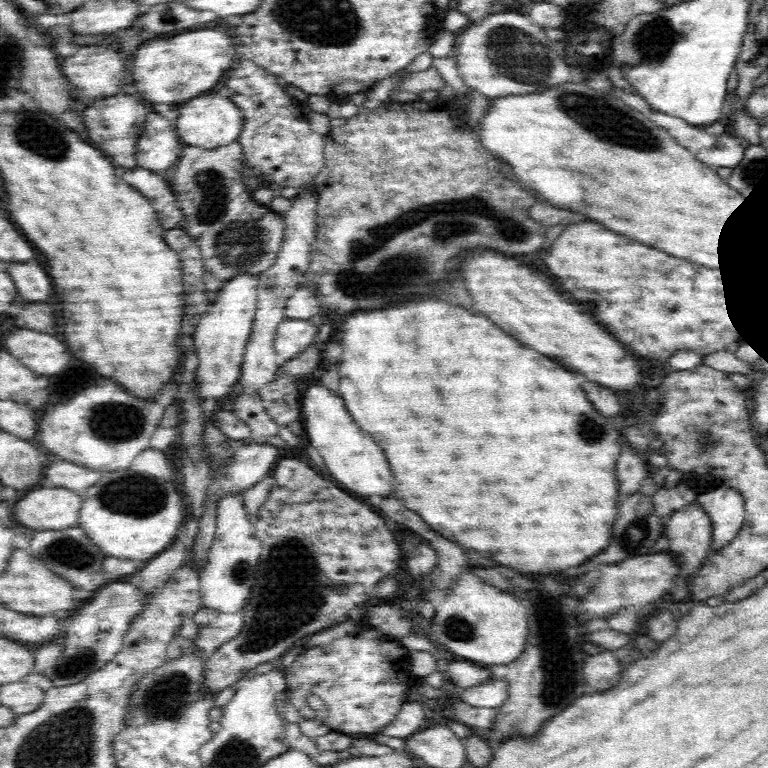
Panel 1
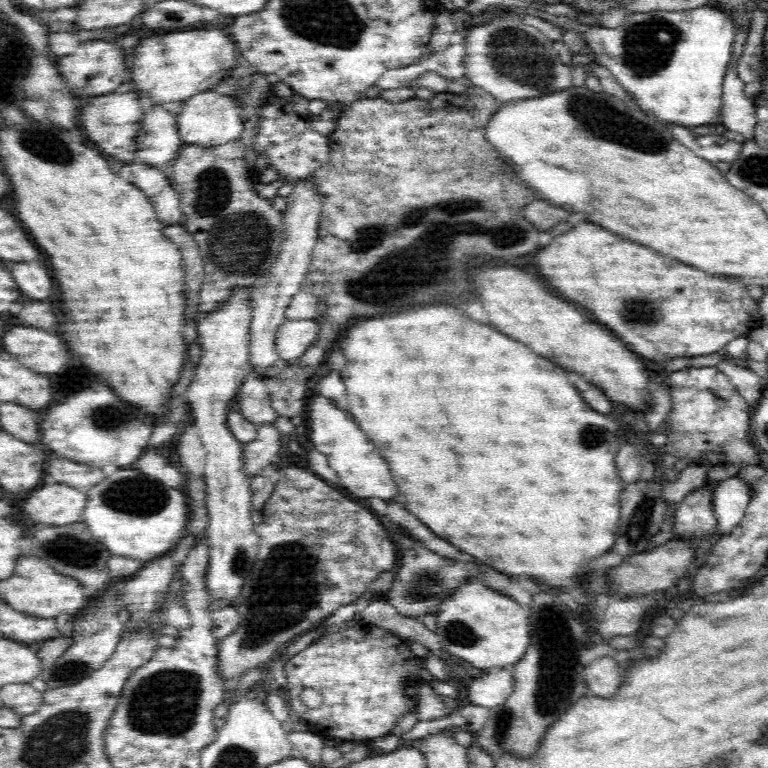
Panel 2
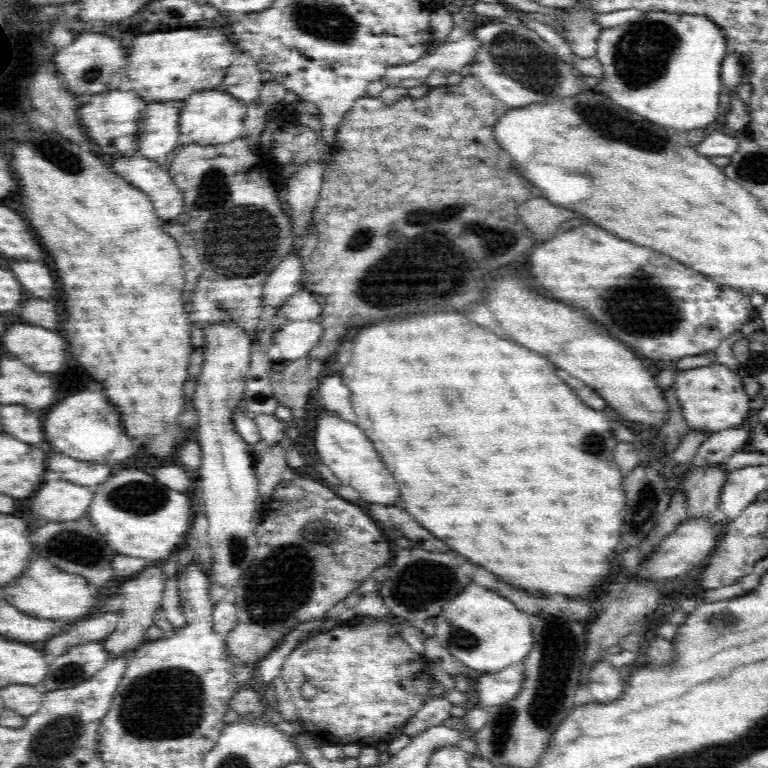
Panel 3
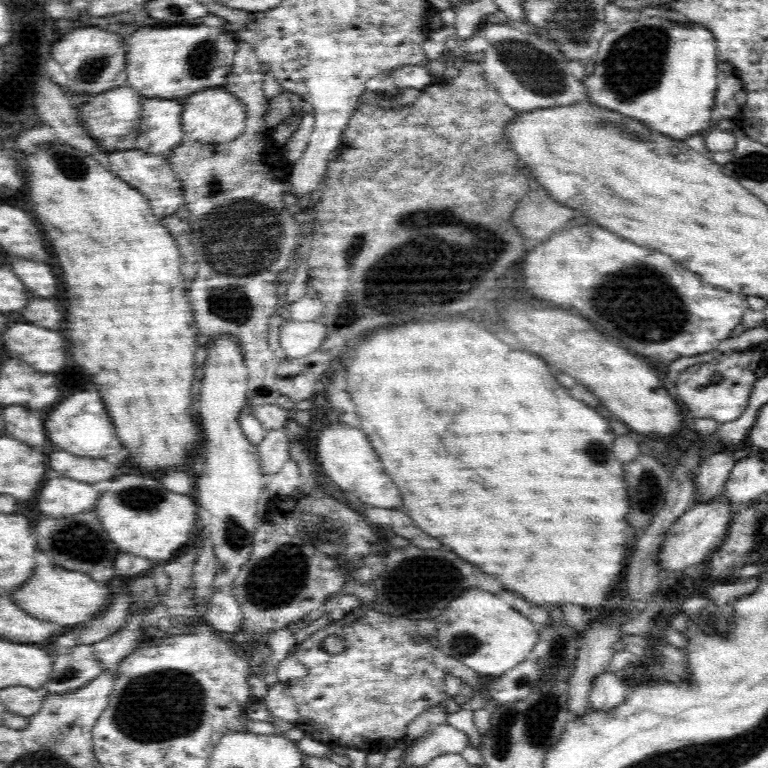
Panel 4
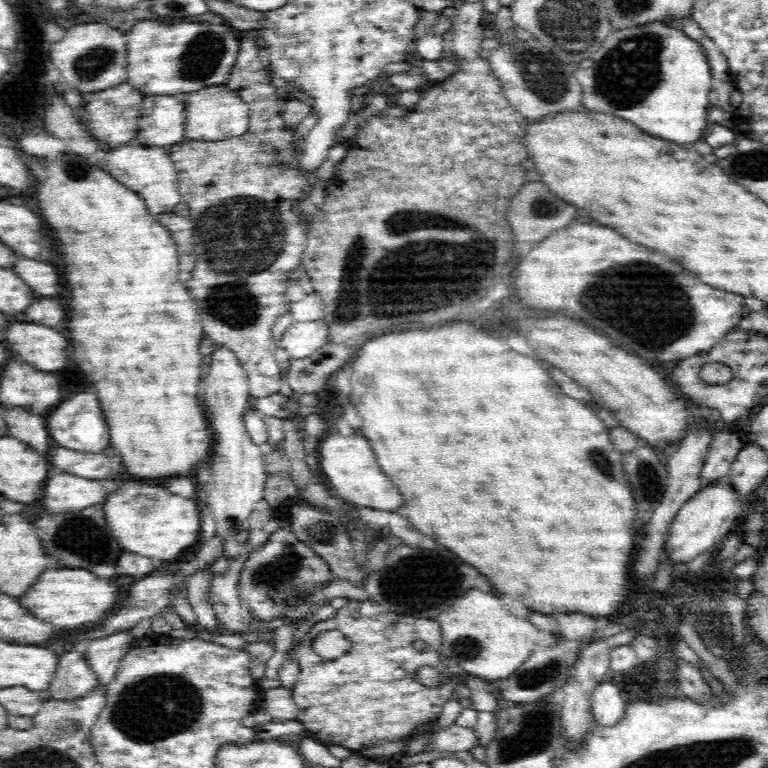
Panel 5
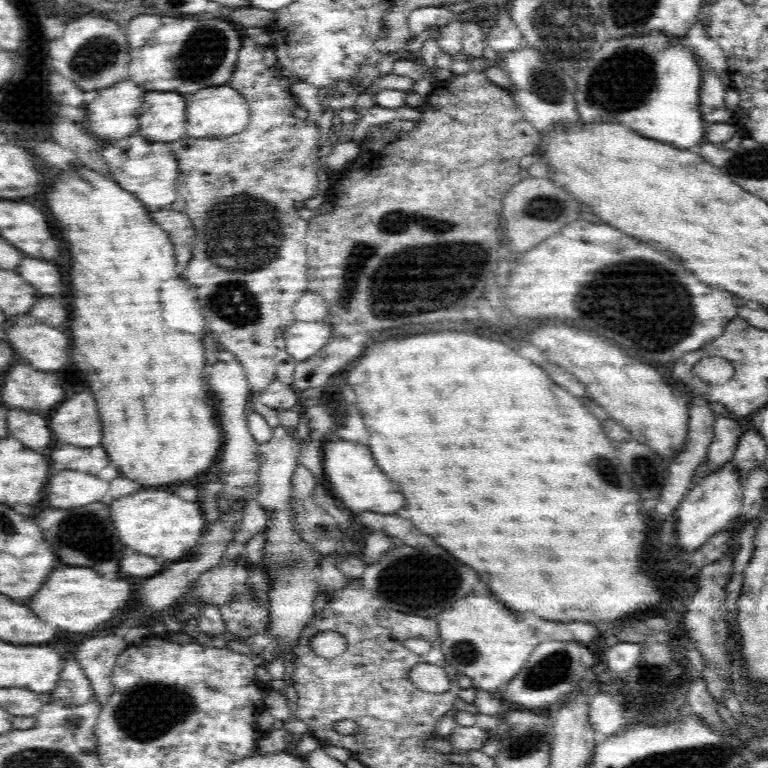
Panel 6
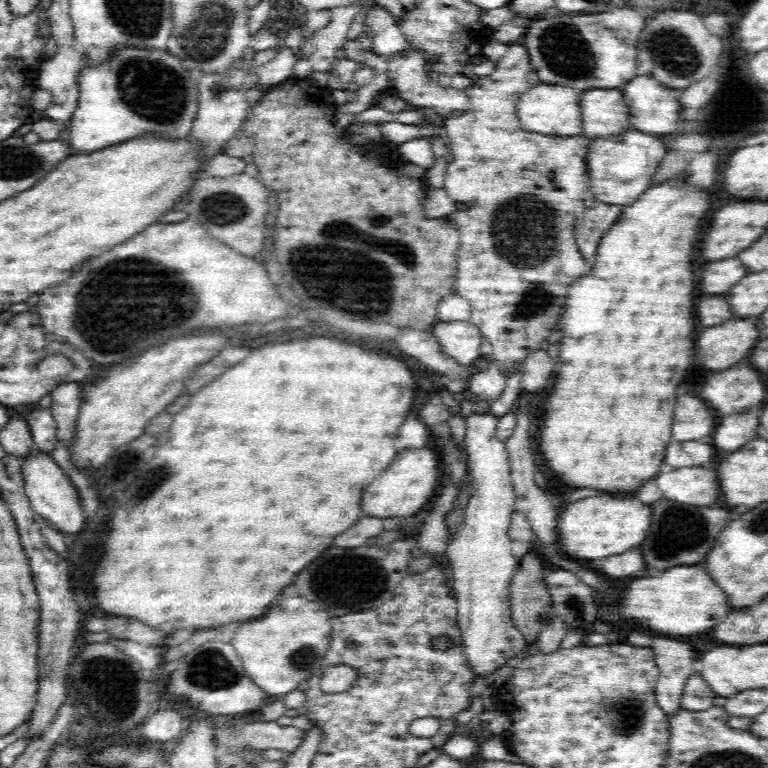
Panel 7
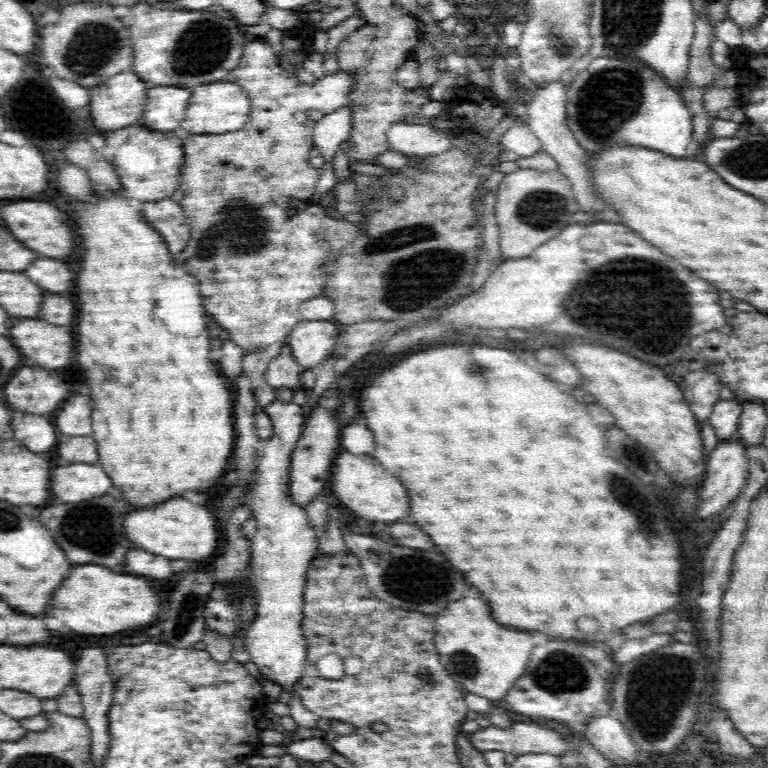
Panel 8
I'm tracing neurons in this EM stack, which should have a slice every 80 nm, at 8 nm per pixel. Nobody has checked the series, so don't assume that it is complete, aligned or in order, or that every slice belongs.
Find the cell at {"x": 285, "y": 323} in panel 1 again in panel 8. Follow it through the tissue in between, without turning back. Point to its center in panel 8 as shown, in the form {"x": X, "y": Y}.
{"x": 311, "y": 342}

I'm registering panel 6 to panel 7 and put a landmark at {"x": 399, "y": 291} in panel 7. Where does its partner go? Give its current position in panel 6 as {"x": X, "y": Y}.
{"x": 368, "y": 291}

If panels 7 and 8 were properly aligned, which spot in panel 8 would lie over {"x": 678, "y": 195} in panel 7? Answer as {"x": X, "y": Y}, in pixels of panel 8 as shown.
{"x": 89, "y": 195}

